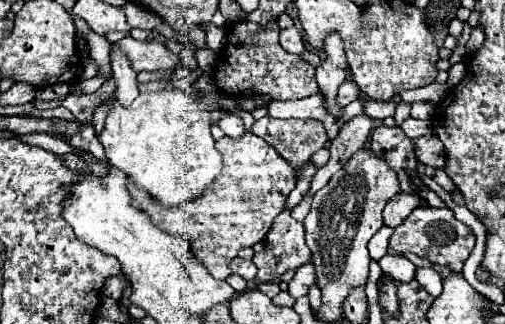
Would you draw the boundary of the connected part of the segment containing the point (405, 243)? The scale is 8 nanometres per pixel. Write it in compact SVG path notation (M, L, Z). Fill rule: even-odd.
M417 207L399 227L395 227L395 233L389 239L389 247L397 249L399 253L415 253L431 263L439 263L449 269L461 271L465 259L475 247L475 235L465 223L455 219L453 211L447 207L445 209Z

